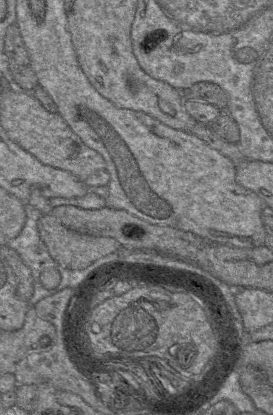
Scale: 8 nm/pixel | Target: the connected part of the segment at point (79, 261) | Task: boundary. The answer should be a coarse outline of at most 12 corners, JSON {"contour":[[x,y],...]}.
{"contour":[[49,214],[38,231],[50,256],[85,269],[121,248],[113,238],[74,232]]}

